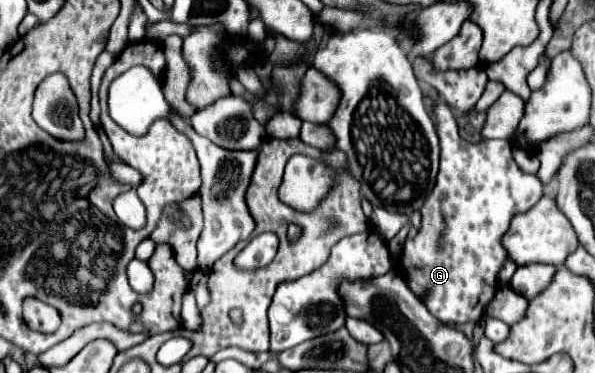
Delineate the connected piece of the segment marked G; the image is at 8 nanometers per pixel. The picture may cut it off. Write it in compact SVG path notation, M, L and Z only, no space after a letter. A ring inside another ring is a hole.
M434 88L428 90L430 100L434 102L434 116L438 124L440 136L440 172L438 182L430 196L426 198L422 212L422 228L418 236L406 240L404 256L400 268L404 268L406 282L414 294L426 292L424 304L434 318L444 324L464 324L464 322L478 322L488 302L494 298L498 290L498 274L508 260L508 252L502 244L502 236L510 228L510 220L516 214L528 212L544 194L542 182L534 174L526 174L518 168L512 156L510 140L482 140L482 144L470 144L460 138L456 120L448 104L444 104Z

